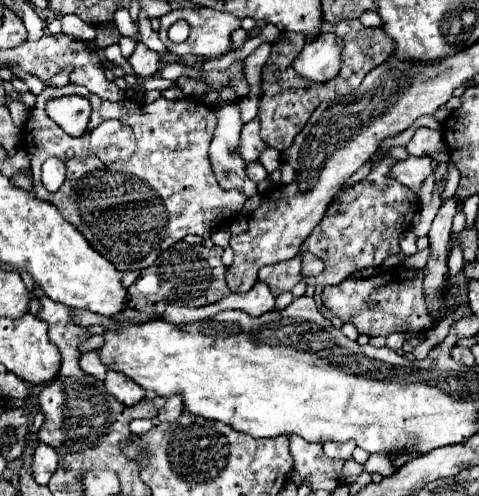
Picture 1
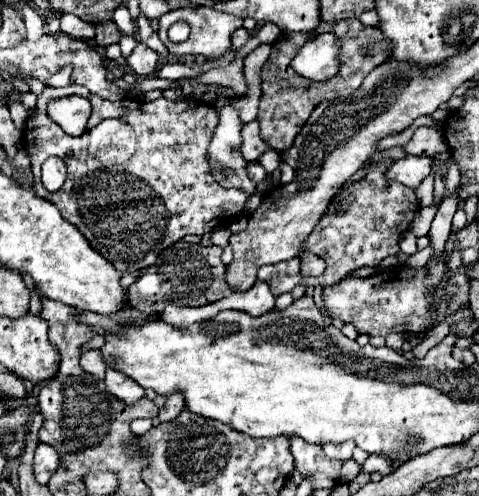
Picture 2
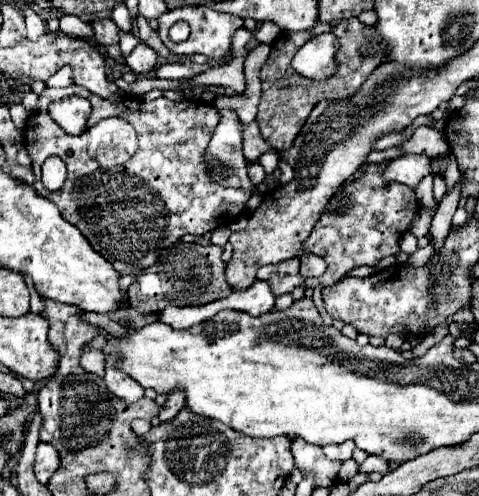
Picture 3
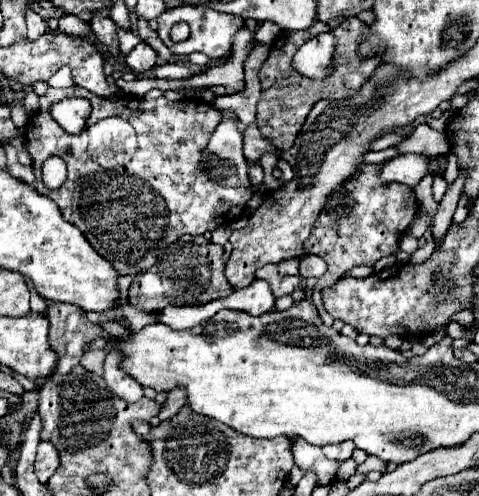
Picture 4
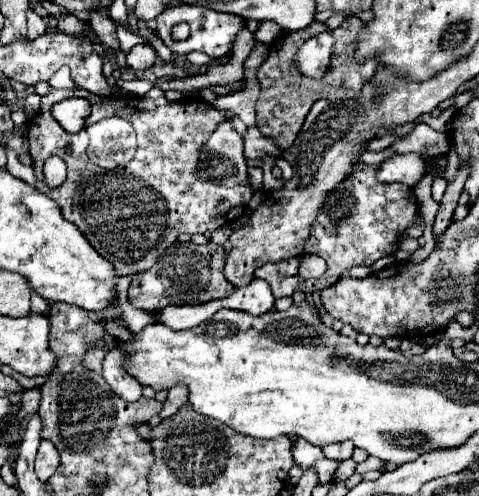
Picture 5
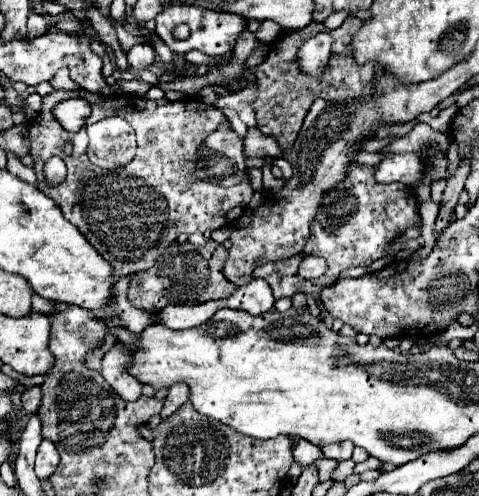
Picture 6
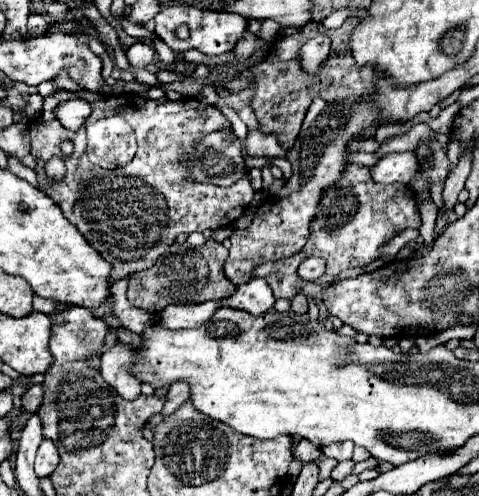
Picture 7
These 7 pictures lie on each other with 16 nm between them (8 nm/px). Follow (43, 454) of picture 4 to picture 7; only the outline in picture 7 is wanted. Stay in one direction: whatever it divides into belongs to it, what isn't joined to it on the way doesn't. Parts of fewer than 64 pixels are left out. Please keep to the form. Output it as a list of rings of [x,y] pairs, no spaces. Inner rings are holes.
[[[42,440],[38,454],[36,454],[36,474],[38,478],[50,476],[58,466],[58,452],[52,440]]]

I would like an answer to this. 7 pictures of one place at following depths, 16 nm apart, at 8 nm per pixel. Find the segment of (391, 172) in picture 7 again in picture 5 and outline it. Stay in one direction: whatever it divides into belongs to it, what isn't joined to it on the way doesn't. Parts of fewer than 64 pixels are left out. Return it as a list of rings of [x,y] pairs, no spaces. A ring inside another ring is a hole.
[[[396,154],[380,164],[380,182],[402,182],[414,188],[428,172],[427,160],[420,154]]]

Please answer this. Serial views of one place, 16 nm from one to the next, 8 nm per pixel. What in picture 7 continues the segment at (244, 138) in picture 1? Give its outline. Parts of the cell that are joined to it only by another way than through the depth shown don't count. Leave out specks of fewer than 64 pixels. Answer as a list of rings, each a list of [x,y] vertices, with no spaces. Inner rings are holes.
[[[248,130],[246,136],[246,152],[248,156],[264,156],[264,158],[284,158],[286,150],[280,148],[274,134],[264,134],[260,130]]]

